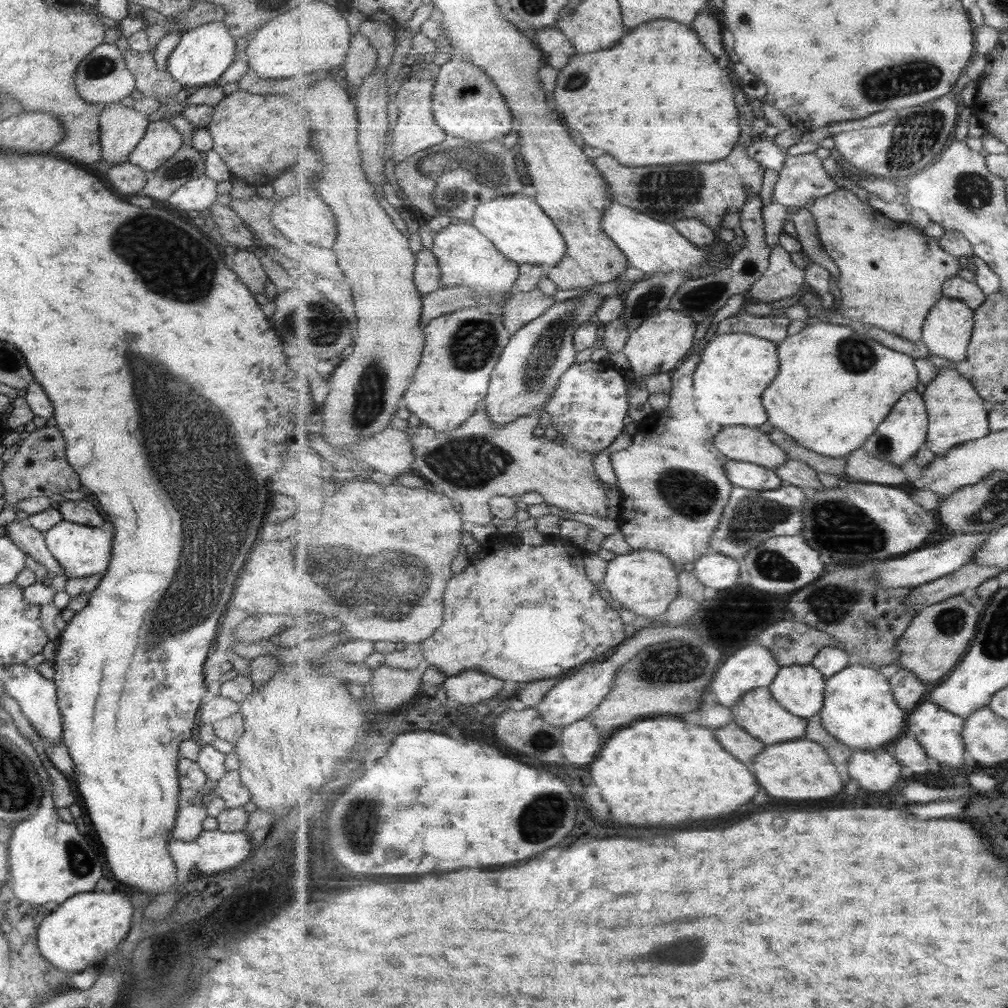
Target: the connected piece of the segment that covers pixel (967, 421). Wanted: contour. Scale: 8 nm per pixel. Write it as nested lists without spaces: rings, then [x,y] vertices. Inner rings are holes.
[[[941,367],[938,377],[924,388],[922,396],[930,418],[926,447],[936,455],[948,453],[954,446],[978,441],[987,437],[990,430],[990,418],[985,410],[985,402],[974,387],[974,383],[959,370]]]

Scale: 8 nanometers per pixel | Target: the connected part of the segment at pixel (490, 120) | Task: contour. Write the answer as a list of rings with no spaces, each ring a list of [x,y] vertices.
[[[458,56],[440,67],[440,73],[435,79],[434,117],[449,137],[487,143],[502,140],[516,128],[514,115],[502,91],[481,67]]]

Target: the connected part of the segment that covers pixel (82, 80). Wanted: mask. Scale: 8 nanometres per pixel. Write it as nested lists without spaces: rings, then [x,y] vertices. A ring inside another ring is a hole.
[[[103,43],[96,46],[83,61],[77,64],[74,83],[77,94],[91,104],[107,104],[127,98],[134,88],[134,78],[130,74],[125,62],[123,62],[122,51],[117,49],[114,43]]]

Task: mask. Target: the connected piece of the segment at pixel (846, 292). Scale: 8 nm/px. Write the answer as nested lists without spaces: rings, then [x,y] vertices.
[[[838,188],[828,196],[815,199],[810,211],[814,213],[826,251],[840,270],[838,287],[842,298],[837,310],[852,321],[882,328],[913,342],[922,340],[923,327],[930,310],[944,297],[943,285],[948,278],[965,268],[961,259],[949,254],[939,240],[925,235],[907,221],[896,222],[895,218],[884,217],[873,206],[863,204],[851,190]]]

